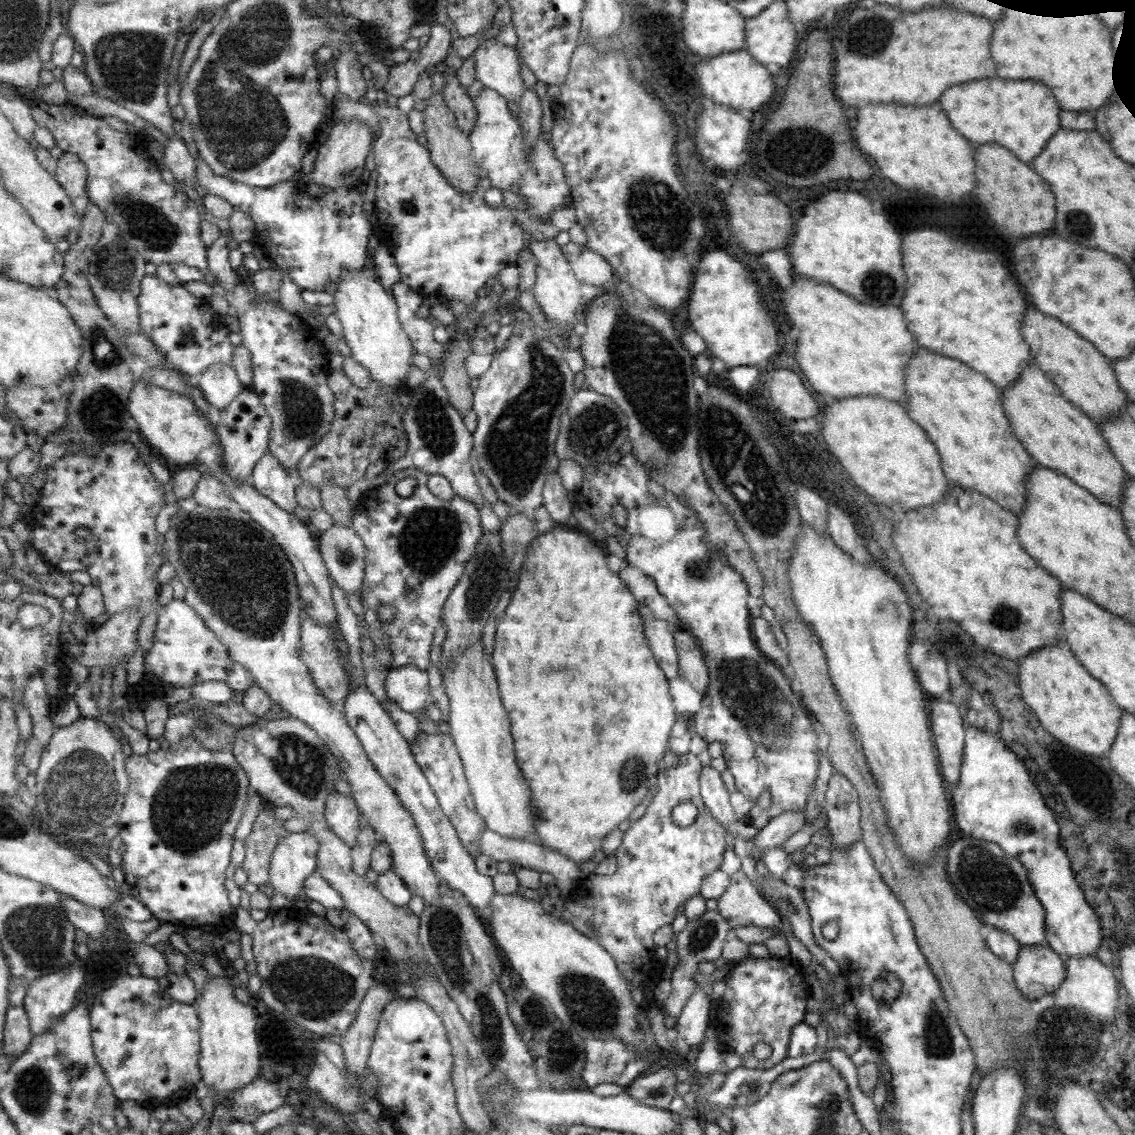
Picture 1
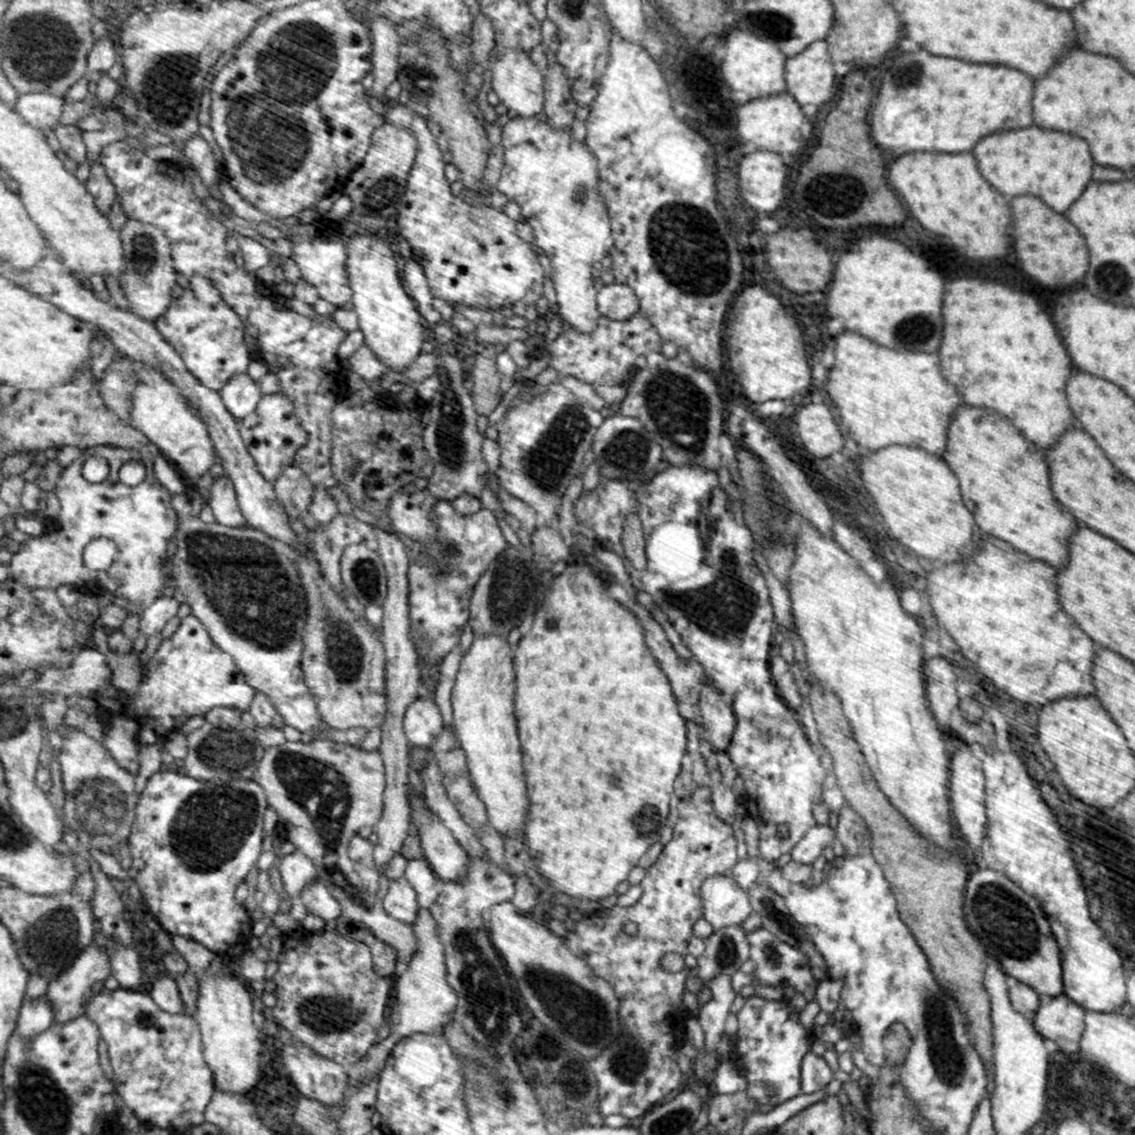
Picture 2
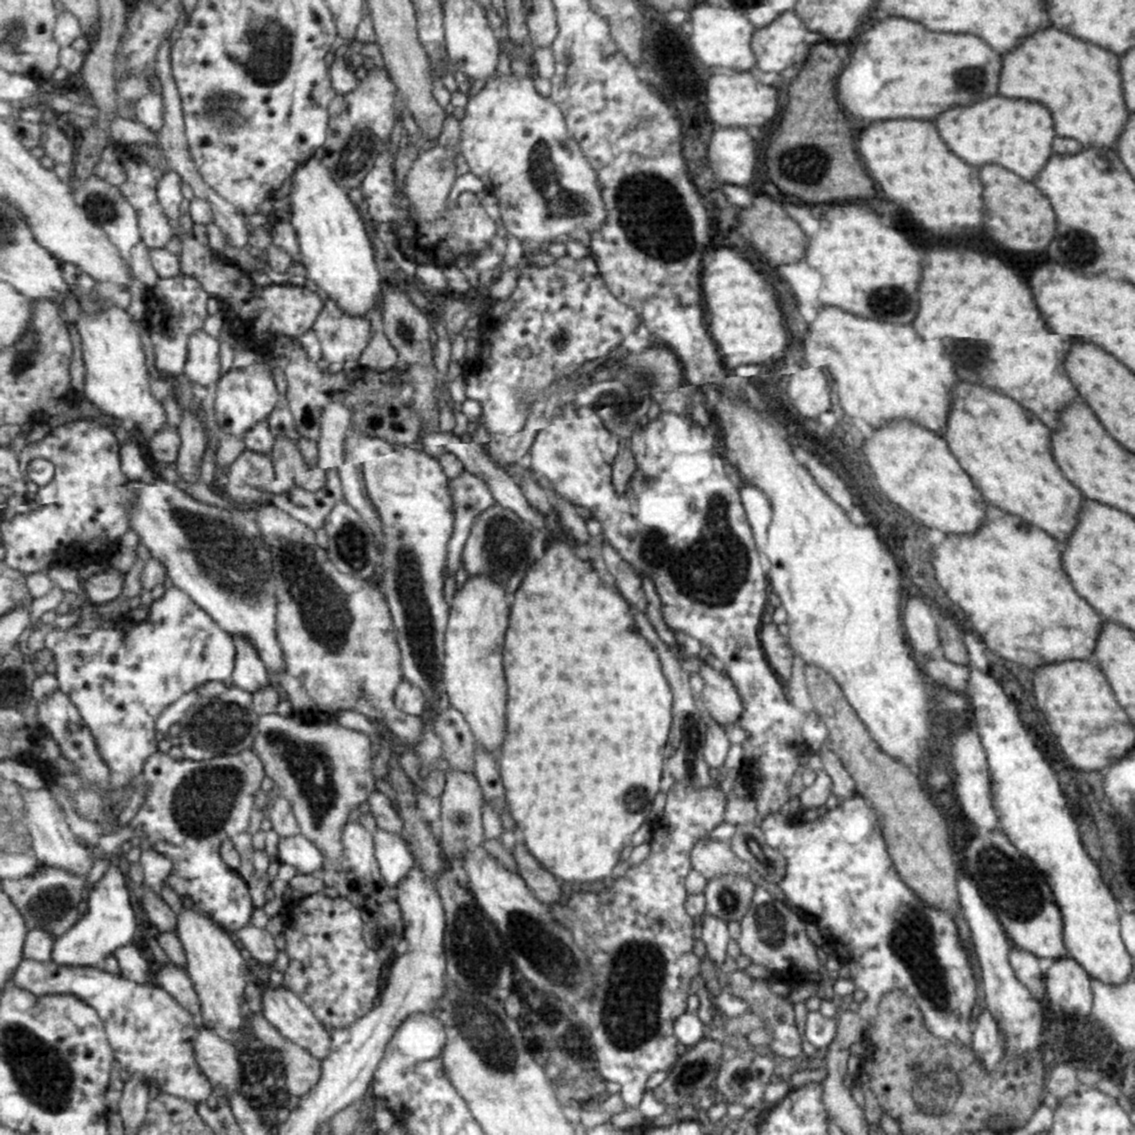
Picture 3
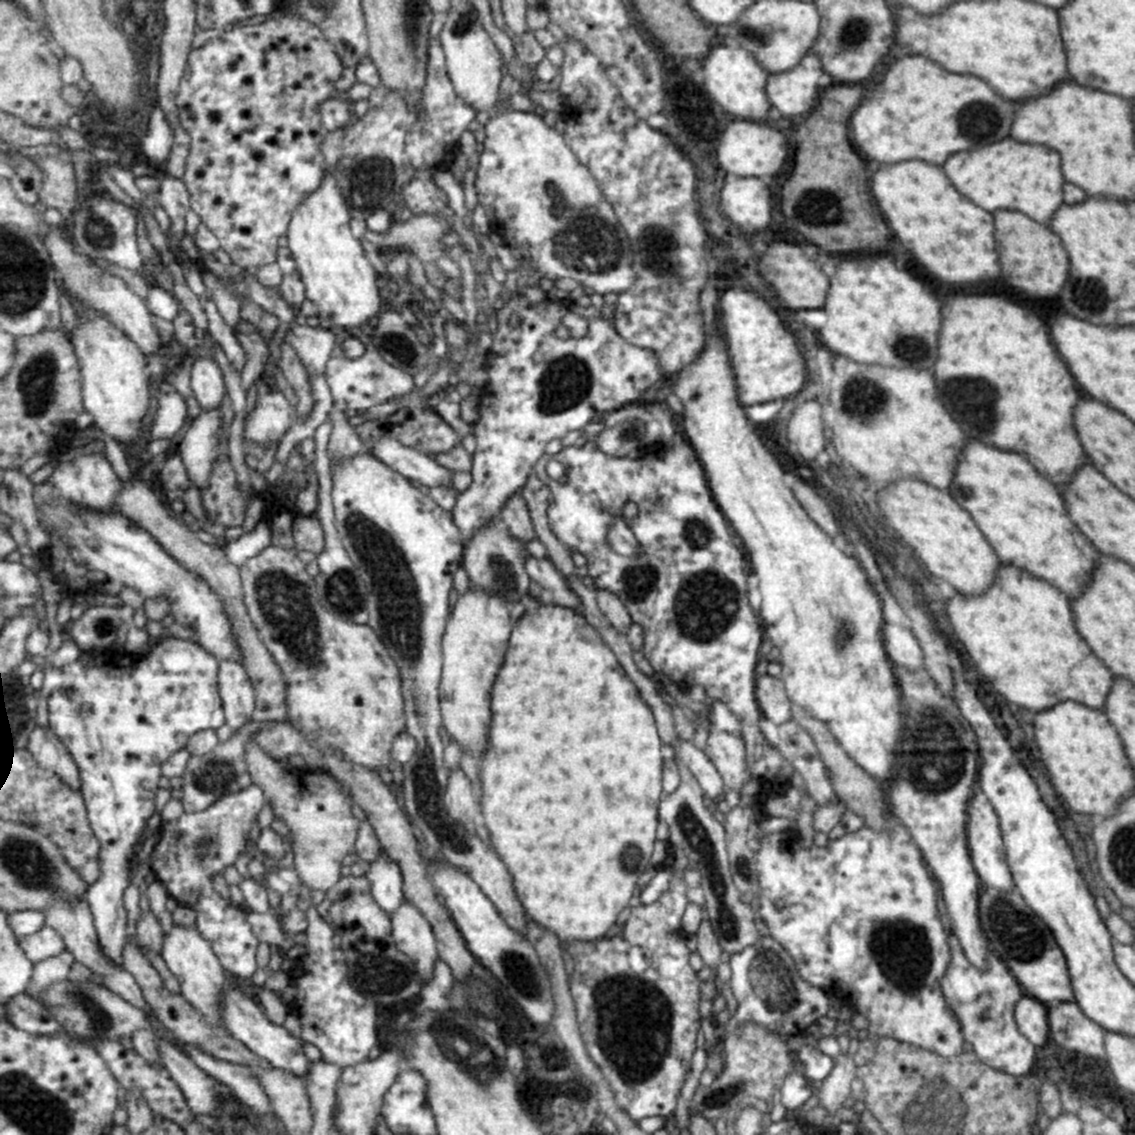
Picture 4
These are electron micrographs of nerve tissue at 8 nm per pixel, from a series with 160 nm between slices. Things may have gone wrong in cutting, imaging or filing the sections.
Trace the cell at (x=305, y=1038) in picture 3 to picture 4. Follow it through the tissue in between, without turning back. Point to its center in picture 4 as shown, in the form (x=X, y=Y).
(x=243, y=1018)

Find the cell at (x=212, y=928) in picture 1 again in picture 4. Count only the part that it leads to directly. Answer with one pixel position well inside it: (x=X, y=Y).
(x=190, y=854)

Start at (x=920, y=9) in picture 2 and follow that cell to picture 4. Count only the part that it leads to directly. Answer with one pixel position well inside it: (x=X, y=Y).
(x=1015, y=44)

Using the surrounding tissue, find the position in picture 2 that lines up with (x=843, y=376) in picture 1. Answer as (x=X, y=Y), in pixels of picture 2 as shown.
(x=867, y=413)

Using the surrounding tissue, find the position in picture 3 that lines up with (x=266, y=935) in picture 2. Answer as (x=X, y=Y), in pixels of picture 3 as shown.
(x=262, y=908)

